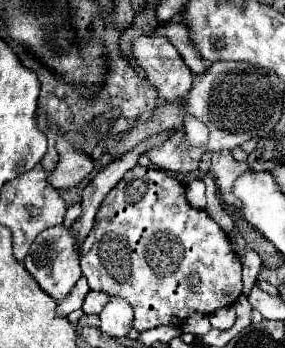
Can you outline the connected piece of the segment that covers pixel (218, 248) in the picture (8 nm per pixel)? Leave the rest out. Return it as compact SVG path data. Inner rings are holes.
M134 166L108 192L98 208L96 224L82 244L80 270L90 290L120 296L134 308L134 328L138 332L160 324L180 324L190 312L212 314L218 308L232 306L242 294L242 264L228 236L204 210L192 208L184 196L184 186L160 168ZM190 278L196 280L194 288L190 286Z

